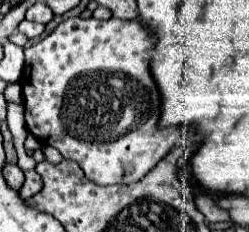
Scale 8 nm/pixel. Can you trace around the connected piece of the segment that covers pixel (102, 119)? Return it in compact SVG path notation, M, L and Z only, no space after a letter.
M71 17L63 21L51 35L35 45L25 47L21 87L25 95L27 129L41 143L55 147L63 159L77 161L85 175L97 185L133 183L143 179L181 137L195 133L191 125L159 127L161 93L149 69L155 49L153 45L151 31L139 19L123 21L111 17L101 21L95 17Z

